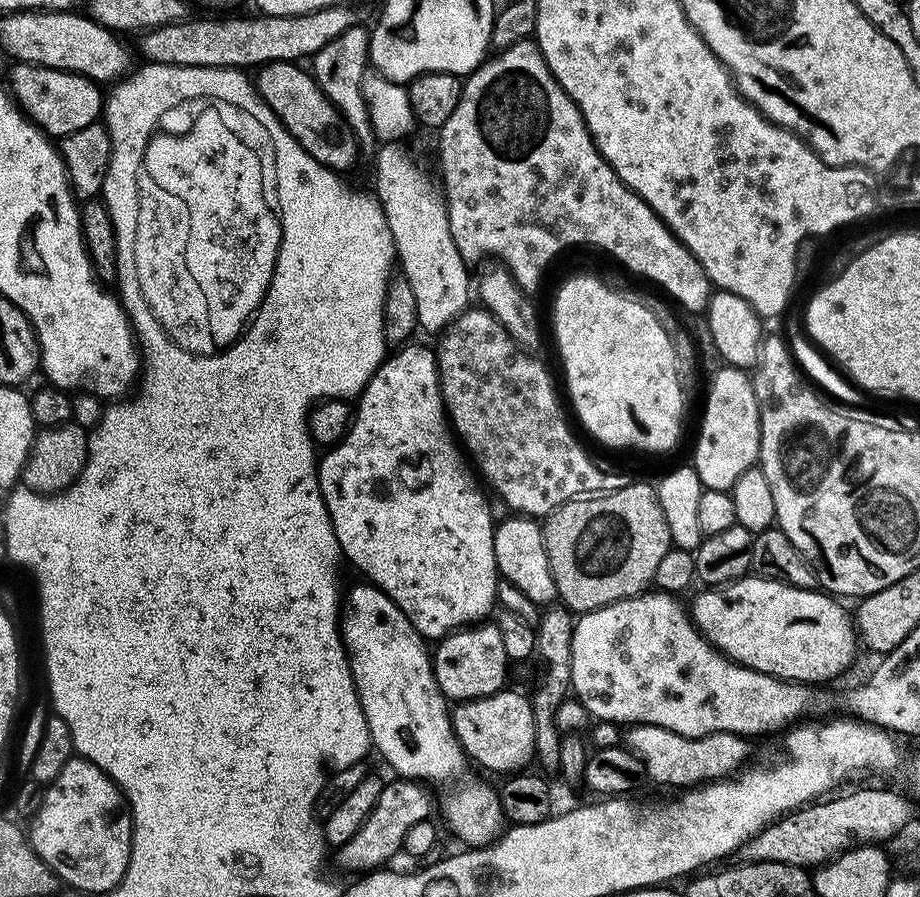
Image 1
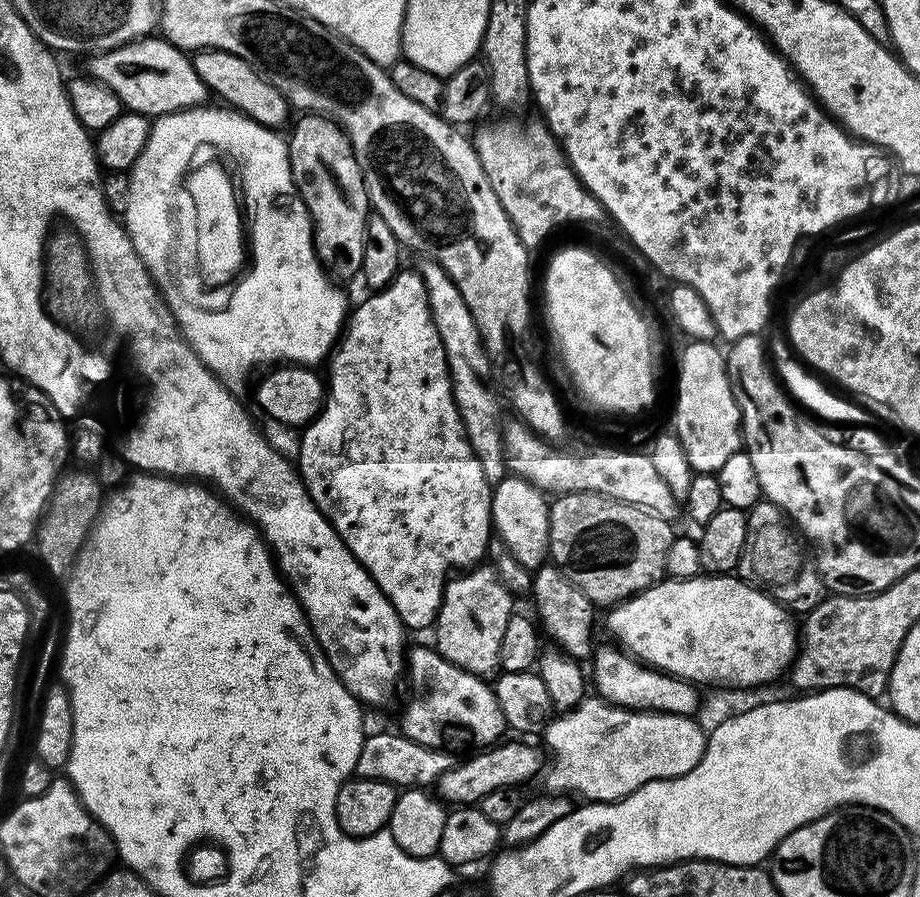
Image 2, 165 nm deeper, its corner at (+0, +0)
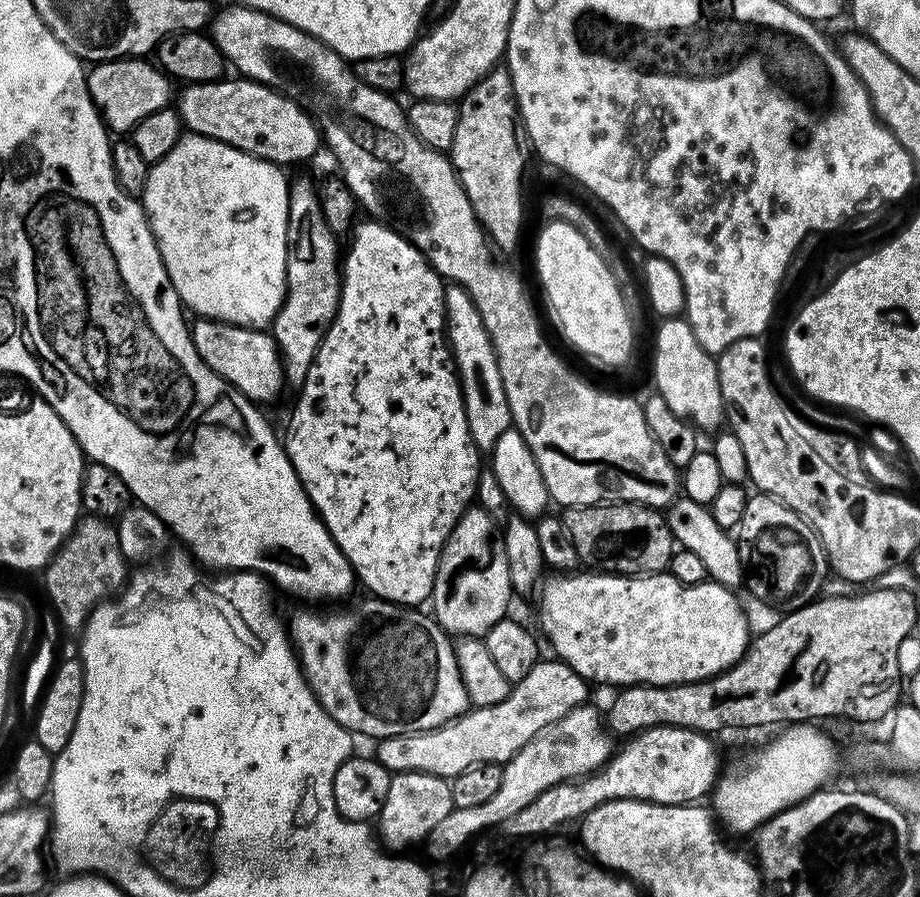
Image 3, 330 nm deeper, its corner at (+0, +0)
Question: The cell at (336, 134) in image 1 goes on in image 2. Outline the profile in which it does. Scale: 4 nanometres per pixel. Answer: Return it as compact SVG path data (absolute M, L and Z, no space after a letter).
M202 48L191 57L191 62L194 66L194 74L202 78L209 93L213 97L221 96L227 107L247 116L255 124L261 124L265 130L280 130L284 123L285 125L289 123L290 105L284 95L242 58L226 50Z

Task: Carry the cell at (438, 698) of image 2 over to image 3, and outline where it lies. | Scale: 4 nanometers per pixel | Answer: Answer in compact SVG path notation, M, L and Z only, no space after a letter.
M379 598L367 599L357 604L345 603L340 606L345 608L337 612L315 612L312 609L315 607L300 606L304 608L293 614L292 621L287 621L292 647L304 670L306 682L326 714L357 737L383 738L429 732L451 724L457 716L469 711L468 691L458 670L456 650L449 633L427 611Z

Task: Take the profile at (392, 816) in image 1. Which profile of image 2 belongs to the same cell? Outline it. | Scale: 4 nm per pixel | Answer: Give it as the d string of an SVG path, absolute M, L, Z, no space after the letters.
M512 738L512 739L516 739L516 740L510 741L509 744L504 744L505 742L497 743L495 746L489 746L483 750L477 751L475 754L472 754L472 755L477 755L477 756L472 756L469 758L469 760L462 761L461 764L460 764L460 761L453 763L452 768L446 770L440 776L439 780L437 780L434 784L434 788L435 788L435 791L438 793L439 799L447 802L449 805L452 805L452 806L472 806L472 805L475 805L477 802L479 802L479 800L481 800L483 796L485 796L486 794L490 794L490 790L498 790L499 788L514 788L517 786L524 786L524 783L526 783L527 780L534 779L536 775L537 775L536 776L536 779L537 779L537 777L541 775L542 769L545 767L545 764L546 764L545 753L541 751L539 747L537 747L538 749L536 749L535 746L532 744L523 744L523 742L520 741L523 739L520 739L520 738Z

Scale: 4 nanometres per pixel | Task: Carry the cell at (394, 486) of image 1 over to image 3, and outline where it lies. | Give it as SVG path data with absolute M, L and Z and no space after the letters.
M368 218L363 222L355 225L354 231L351 233L350 241L352 245L349 246L348 252L346 248L346 255L342 260L342 291L340 293L340 305L336 311L336 317L332 320L332 325L328 327L328 333L322 338L322 342L318 346L315 358L312 359L310 370L306 374L304 383L299 385L298 392L300 397L296 400L296 405L292 408L292 421L288 424L288 440L286 436L286 451L290 462L294 466L294 470L298 474L298 478L302 482L302 486L306 490L306 494L310 498L312 507L315 508L316 513L320 516L320 521L326 526L326 530L334 538L334 542L342 550L342 554L346 554L346 558L350 562L350 566L356 571L357 581L361 585L365 584L369 588L373 597L381 600L389 600L392 604L403 604L405 606L420 606L420 604L429 599L432 594L432 583L436 577L438 570L438 558L440 557L440 548L446 542L446 538L454 530L454 526L458 522L458 518L470 507L476 495L476 483L482 471L480 465L480 456L476 453L477 441L470 434L468 429L468 419L466 418L466 410L464 409L464 390L460 387L460 378L456 371L456 366L452 358L452 350L448 346L448 337L446 335L446 321L444 318L444 289L446 287L445 281L442 279L439 272L424 259L424 253L420 249L413 246L402 233L396 231L395 228L388 227L387 224L375 219Z

